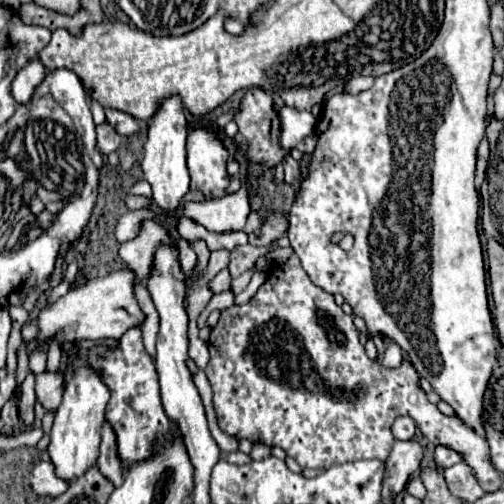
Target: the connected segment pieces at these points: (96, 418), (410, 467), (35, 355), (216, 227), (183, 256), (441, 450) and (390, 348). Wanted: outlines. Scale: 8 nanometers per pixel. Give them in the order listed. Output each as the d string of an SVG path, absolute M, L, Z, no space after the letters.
M88 365L76 367L70 379L66 381L62 405L56 411L56 419L50 431L48 453L52 463L56 465L56 475L62 479L76 479L84 471L88 471L98 459L100 447L100 429L104 423L104 409L110 399L110 389L102 381L102 375Z
M394 441L392 453L386 459L386 473L384 473L384 485L382 485L382 497L384 503L394 499L398 493L406 489L406 483L414 471L420 469L424 449L418 441Z
M38 345L30 351L30 371L42 373L46 369L46 345Z
M242 175L242 189L238 193L202 203L184 203L184 213L214 233L240 231L250 215L248 187L250 183L246 175Z
M176 239L176 247L180 249L180 267L182 267L182 271L190 273L194 269L196 261L198 261L196 253L190 249L188 241L184 241L184 239Z
M436 447L436 451L434 451L434 461L436 461L436 467L448 469L448 467L460 463L462 457L460 457L456 451L448 449L448 447Z
M384 337L384 347L386 347L386 351L384 351L382 365L384 367L398 367L398 365L402 365L404 351L392 339L388 339L388 337Z

